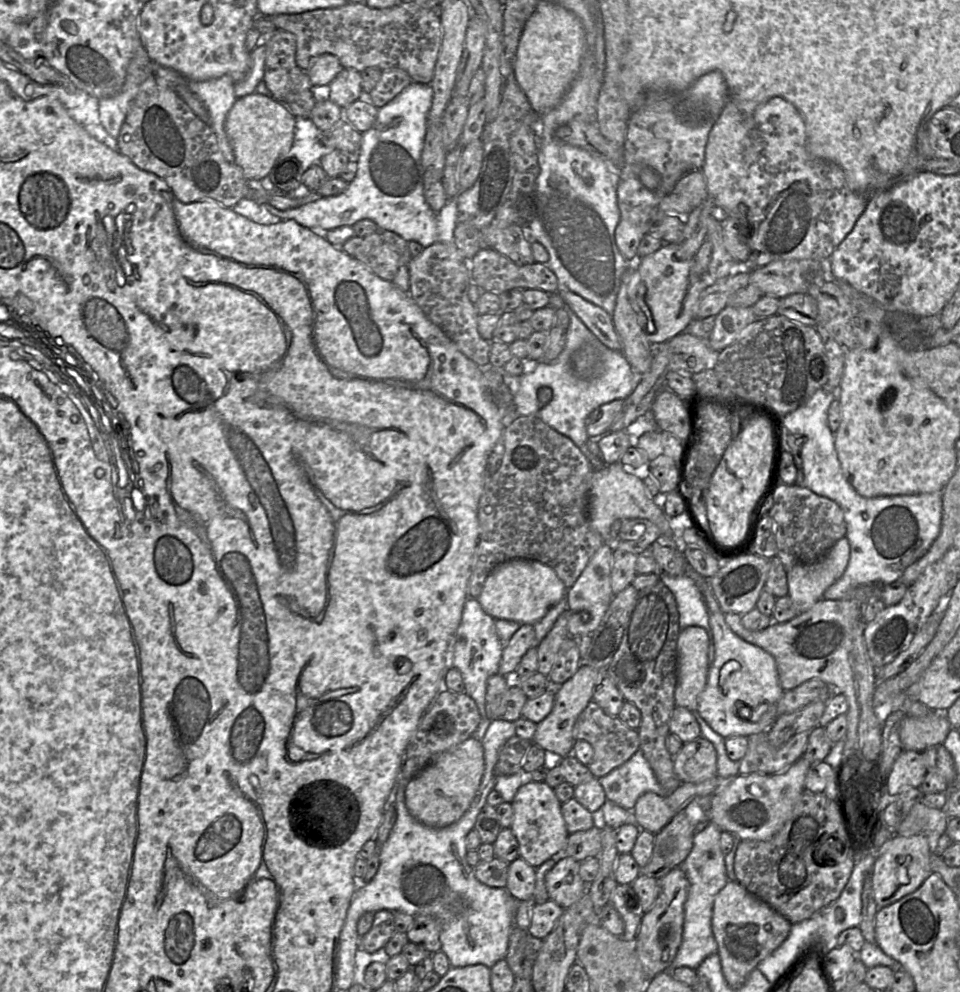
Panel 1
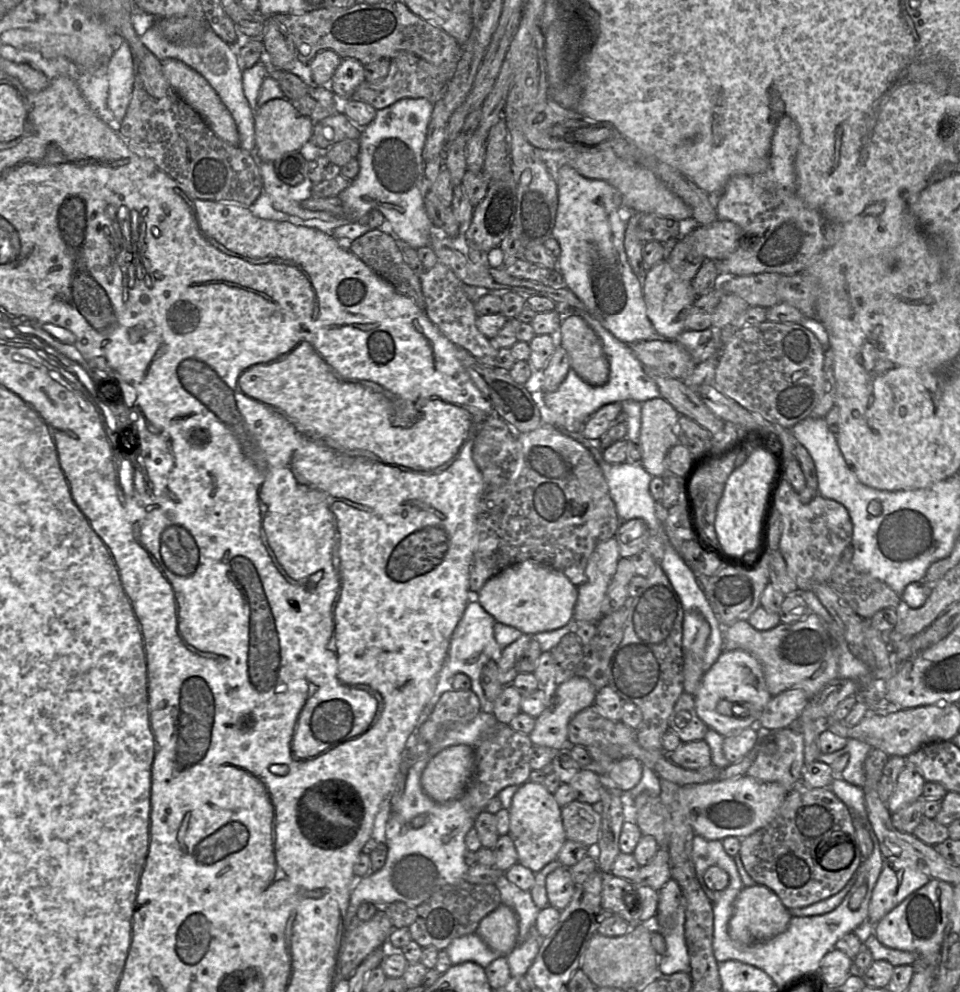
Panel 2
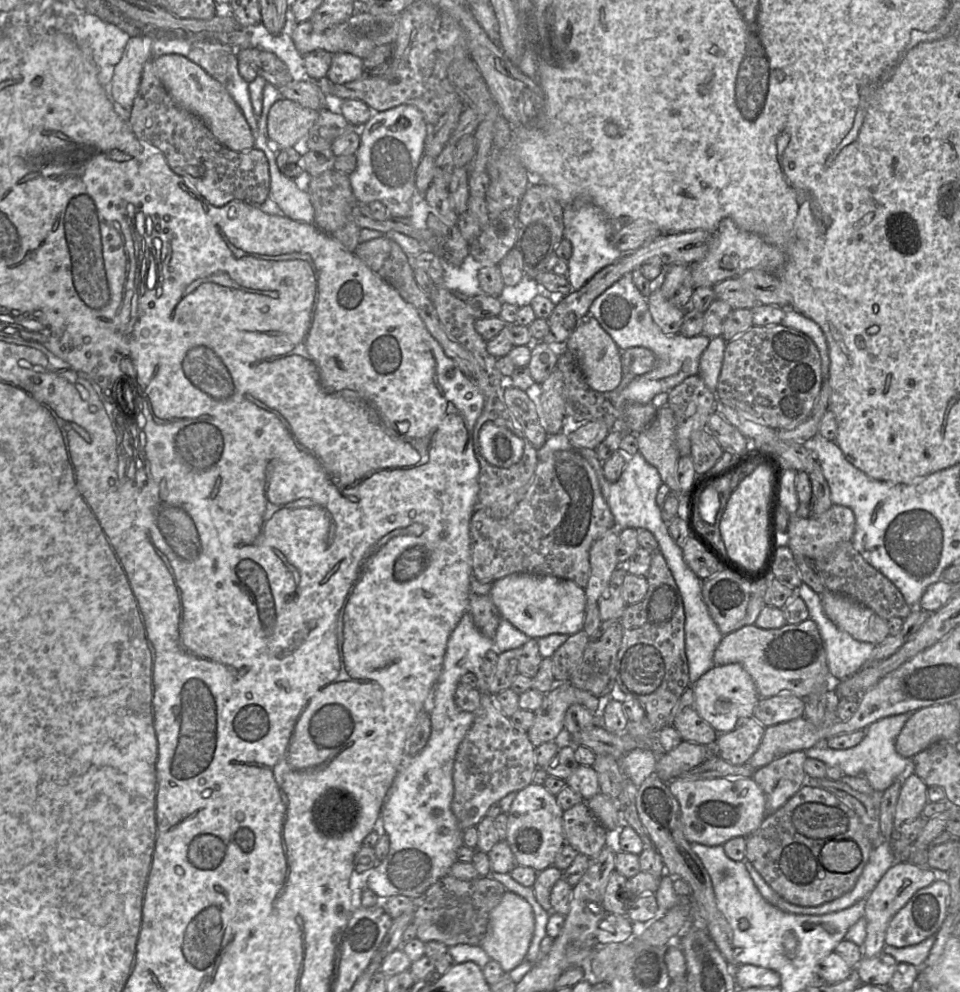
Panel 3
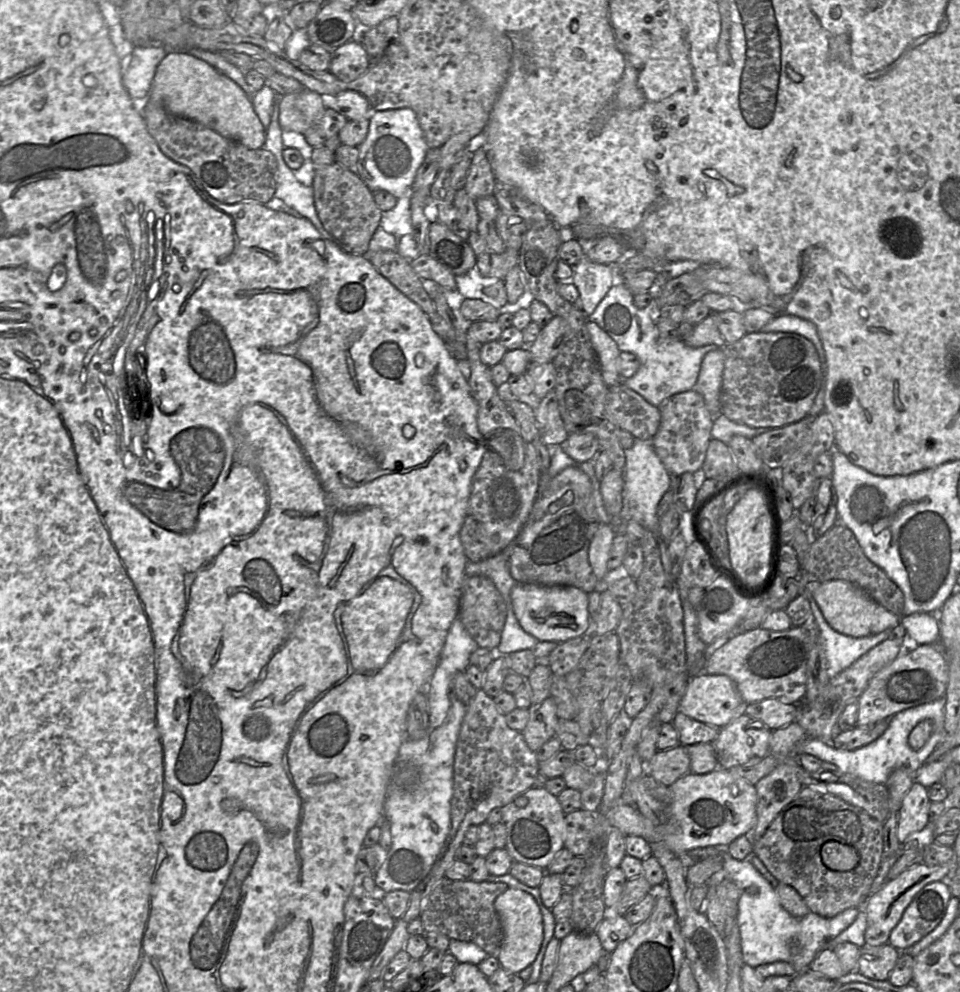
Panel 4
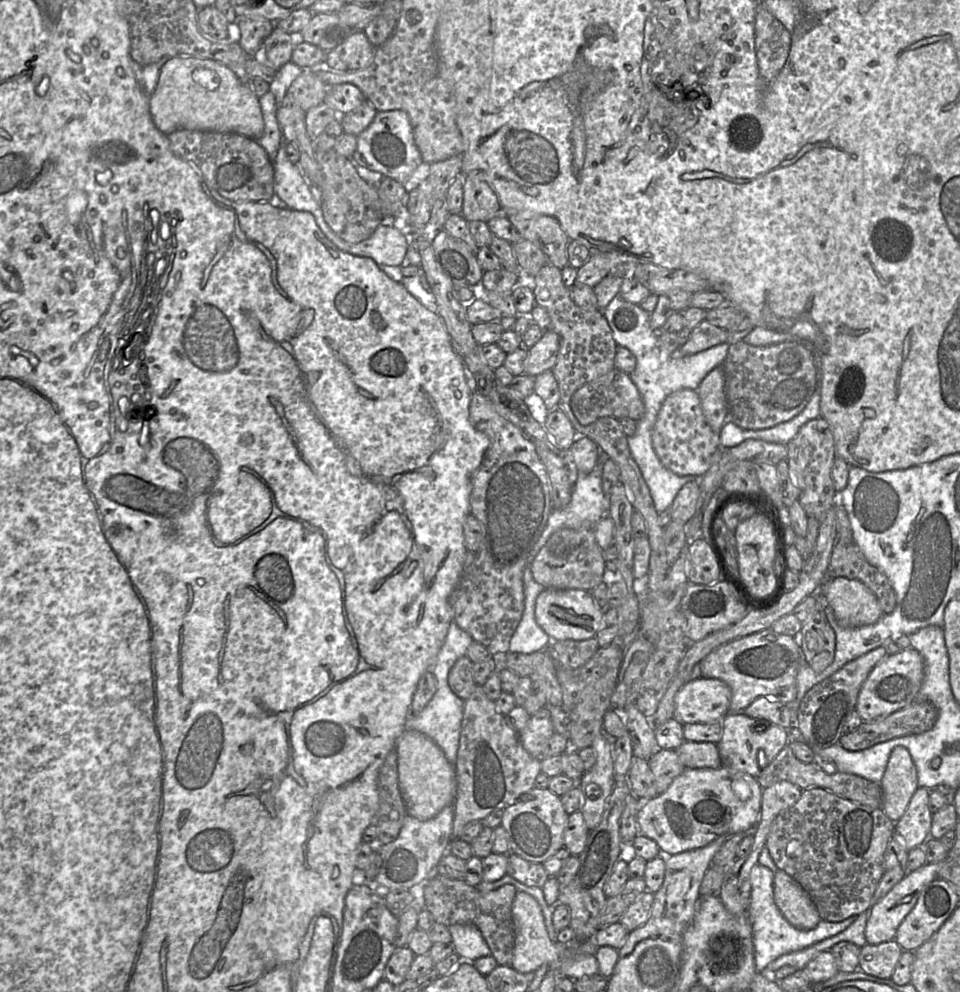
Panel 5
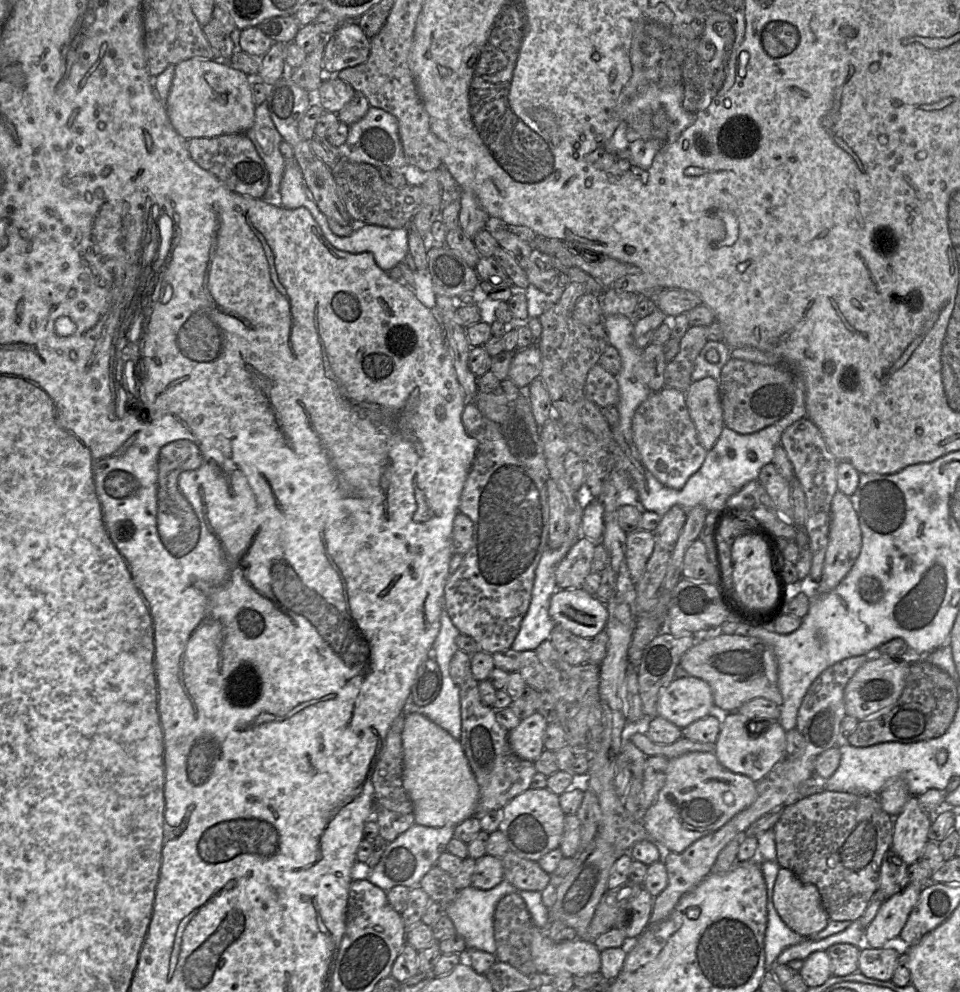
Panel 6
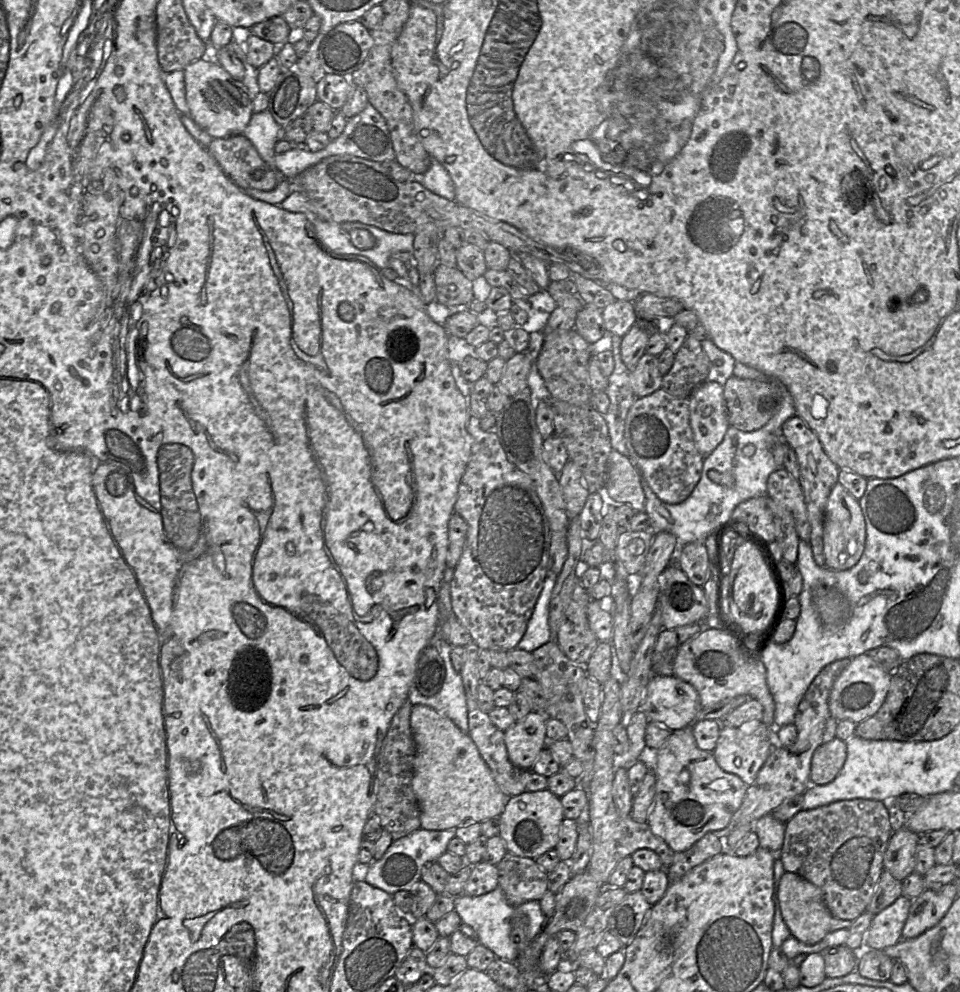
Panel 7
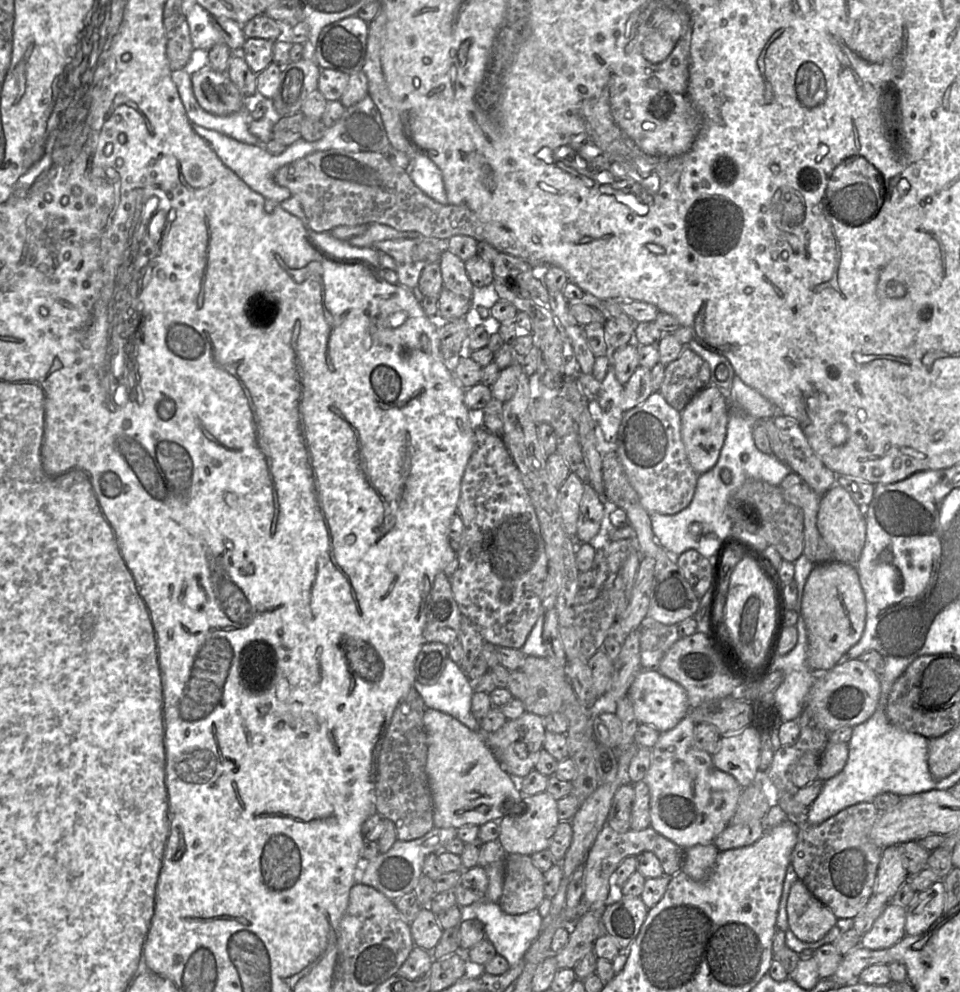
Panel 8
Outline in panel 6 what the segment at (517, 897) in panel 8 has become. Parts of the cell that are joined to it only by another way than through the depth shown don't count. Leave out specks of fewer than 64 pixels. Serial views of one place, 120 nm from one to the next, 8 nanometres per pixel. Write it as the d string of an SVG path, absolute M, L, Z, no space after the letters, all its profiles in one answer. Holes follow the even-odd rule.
M508 851L502 858L504 880L526 891L539 891L550 884L550 874L537 861L523 858Z

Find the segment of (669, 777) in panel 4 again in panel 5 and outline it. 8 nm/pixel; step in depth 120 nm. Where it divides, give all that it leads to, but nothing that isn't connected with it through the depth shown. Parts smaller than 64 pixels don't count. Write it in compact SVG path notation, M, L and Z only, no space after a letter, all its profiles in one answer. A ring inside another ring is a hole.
M661 749L648 760L655 778L657 793L663 793L685 769L678 754L673 749Z

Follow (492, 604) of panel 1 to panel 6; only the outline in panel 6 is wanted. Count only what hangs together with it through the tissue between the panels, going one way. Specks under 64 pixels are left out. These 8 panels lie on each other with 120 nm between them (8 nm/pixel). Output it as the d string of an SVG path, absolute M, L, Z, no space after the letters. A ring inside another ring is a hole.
M583 588L557 590L550 599L549 614L556 625L592 639L606 628L607 606Z

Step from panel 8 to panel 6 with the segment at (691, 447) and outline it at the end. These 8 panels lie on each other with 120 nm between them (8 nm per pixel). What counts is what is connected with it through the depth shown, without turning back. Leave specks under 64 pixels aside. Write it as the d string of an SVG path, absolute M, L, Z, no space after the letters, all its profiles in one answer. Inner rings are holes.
M706 377L692 382L686 391L686 405L699 442L707 451L711 450L725 426L719 381Z

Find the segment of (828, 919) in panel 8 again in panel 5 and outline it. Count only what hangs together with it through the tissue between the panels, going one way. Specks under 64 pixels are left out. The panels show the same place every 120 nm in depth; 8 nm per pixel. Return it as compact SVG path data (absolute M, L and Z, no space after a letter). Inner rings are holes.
M780 869L774 874L774 901L785 919L800 930L811 930L822 920L809 894Z

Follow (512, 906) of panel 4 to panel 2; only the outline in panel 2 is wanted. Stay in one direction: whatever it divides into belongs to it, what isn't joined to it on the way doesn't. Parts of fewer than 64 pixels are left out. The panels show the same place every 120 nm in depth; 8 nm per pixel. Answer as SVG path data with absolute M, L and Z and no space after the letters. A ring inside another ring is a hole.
M500 904L479 922L477 935L491 949L506 956L517 945L518 921L514 911Z

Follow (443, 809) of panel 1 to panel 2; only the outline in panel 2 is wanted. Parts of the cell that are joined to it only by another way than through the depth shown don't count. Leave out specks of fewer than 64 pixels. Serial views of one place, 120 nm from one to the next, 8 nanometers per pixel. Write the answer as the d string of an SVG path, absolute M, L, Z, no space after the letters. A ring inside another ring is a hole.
M449 746L429 760L421 774L424 793L437 803L458 800L475 773L475 747Z

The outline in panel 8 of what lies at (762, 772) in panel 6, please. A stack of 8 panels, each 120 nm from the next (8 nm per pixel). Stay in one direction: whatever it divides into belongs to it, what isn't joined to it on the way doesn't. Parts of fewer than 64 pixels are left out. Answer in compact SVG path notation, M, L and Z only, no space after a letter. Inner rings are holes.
M749 725L739 732L721 736L718 749L712 755L713 763L746 788L757 774L761 746L762 735Z

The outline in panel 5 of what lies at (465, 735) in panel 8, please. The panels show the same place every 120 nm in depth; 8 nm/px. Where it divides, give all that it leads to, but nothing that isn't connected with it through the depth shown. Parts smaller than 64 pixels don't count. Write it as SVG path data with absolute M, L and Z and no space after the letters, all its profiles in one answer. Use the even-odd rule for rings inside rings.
M404 730L397 740L398 786L407 815L419 820L435 817L444 807L453 805L457 792L455 767L441 748L427 735Z

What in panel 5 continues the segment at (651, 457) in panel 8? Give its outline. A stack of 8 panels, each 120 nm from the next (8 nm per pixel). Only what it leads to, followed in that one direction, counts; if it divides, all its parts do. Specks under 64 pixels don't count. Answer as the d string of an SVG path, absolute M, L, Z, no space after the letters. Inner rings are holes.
M681 389L663 402L652 432L652 446L662 465L679 476L700 478L719 451L718 434L708 424L697 391Z

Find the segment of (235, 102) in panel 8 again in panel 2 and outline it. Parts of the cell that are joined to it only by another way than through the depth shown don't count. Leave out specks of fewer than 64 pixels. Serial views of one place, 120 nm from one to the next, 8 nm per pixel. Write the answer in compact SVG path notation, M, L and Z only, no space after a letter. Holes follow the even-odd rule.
M169 58L161 62L164 75L175 92L206 122L213 133L232 146L239 146L235 120L207 80L184 62Z

